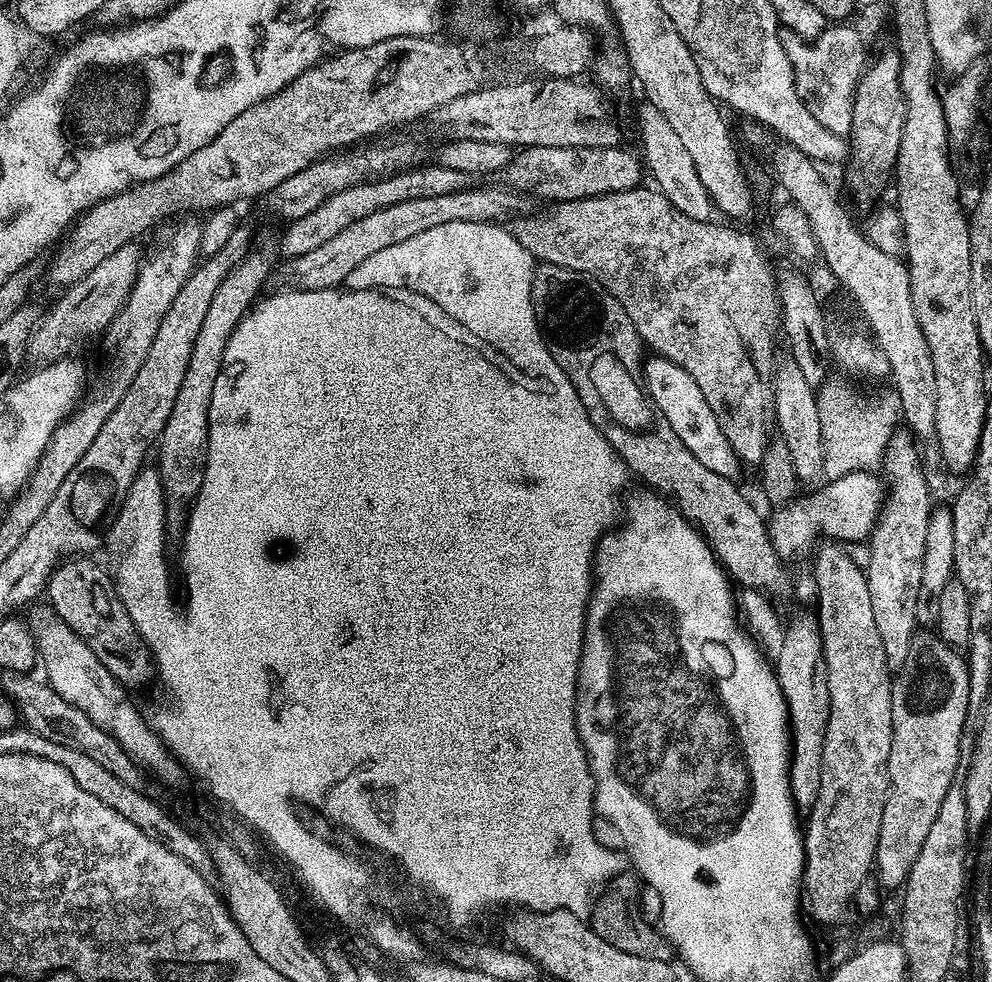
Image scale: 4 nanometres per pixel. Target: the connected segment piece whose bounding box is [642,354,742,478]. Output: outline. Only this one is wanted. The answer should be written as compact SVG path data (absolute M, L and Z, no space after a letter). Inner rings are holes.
M652 354L649 357L642 364L642 380L657 413L670 422L670 430L678 434L684 448L690 450L690 454L694 454L694 458L698 458L706 470L714 470L714 474L729 478L735 477L735 472L742 468L741 461L736 459L734 450L726 442L722 426L718 426L718 418L714 418L714 410L710 410L706 398L702 398L698 382L694 382L694 378L690 378L682 366L670 362L665 356Z

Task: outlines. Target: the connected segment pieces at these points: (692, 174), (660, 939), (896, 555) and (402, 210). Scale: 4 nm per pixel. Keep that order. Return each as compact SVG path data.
M640 102L637 106L636 120L640 123L640 144L644 147L642 160L647 175L649 172L656 179L655 187L687 220L711 221L711 216L714 216L712 199L706 194L706 186L702 186L702 178L698 178L698 170L694 170L694 161L686 146L682 146L682 142L672 135L670 122L662 118L656 106L647 102Z
M620 873L607 883L605 890L597 897L588 916L589 927L598 934L604 942L610 944L616 950L623 950L626 954L637 955L638 958L652 958L655 961L669 961L674 954L670 943L654 927L647 922L638 912L640 900L641 881L635 873Z
M893 431L882 459L886 477L886 495L880 514L872 527L868 548L866 575L870 586L870 607L874 609L874 626L882 638L889 669L895 670L906 662L913 636L917 635L916 607L918 586L922 584L922 550L926 544L926 526L934 507L933 495L924 478L922 452L911 431Z
M473 186L455 192L441 194L439 198L414 198L410 202L398 202L389 208L368 214L354 226L348 226L339 234L334 234L330 242L310 250L310 254L293 256L273 271L270 280L274 285L284 284L285 289L297 292L317 292L327 288L338 288L350 273L355 272L366 258L374 258L378 250L386 250L386 246L394 246L398 242L406 242L426 230L434 230L434 226L446 226L446 222L504 222L509 218L523 216L529 211L529 197L523 192L515 192L513 188L495 186L496 188L479 188Z

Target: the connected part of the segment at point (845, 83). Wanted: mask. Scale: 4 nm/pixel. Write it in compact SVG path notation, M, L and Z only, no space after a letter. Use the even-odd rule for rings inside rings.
M844 26L825 27L817 40L806 41L787 30L781 31L779 38L795 72L797 94L808 107L809 113L826 130L847 137L852 121L852 98L856 94L860 73L866 67L866 59L864 44L860 41L861 33L840 27Z

